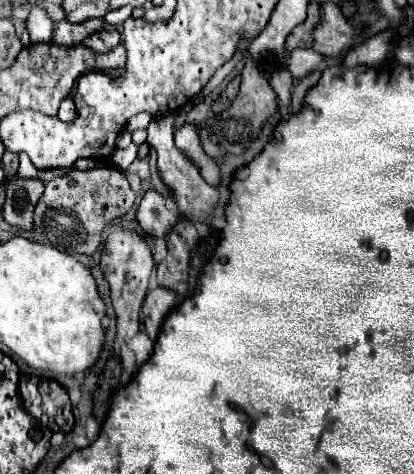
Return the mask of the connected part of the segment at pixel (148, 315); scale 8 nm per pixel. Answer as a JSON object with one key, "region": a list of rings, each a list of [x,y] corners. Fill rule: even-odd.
{"region":[[[157,287],[155,291],[147,293],[147,299],[143,303],[143,315],[145,315],[145,329],[151,337],[151,341],[157,339],[165,317],[173,309],[177,309],[179,303],[181,303],[181,297],[173,291],[165,291],[163,287]]]}

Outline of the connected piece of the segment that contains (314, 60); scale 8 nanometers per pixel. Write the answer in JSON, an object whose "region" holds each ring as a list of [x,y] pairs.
{"region":[[[295,49],[289,53],[289,57],[285,59],[289,65],[289,71],[295,79],[303,79],[305,75],[309,75],[311,71],[319,69],[325,61],[323,55],[319,55],[317,51],[303,51],[303,49]]]}

